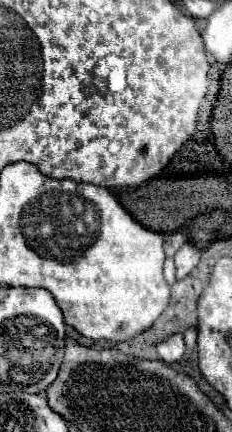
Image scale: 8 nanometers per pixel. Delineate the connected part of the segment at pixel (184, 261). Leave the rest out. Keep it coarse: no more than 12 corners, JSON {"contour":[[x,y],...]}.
{"contour":[[187,241],[175,255],[177,279],[187,277],[203,251]]}

